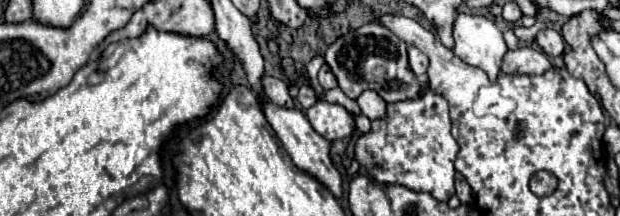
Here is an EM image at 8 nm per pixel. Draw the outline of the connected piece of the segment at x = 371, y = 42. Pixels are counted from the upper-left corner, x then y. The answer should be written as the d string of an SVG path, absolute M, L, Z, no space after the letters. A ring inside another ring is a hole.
M369 22L357 30L349 30L347 34L339 36L325 52L325 60L331 66L333 74L339 80L339 88L347 98L357 98L359 92L367 88L375 88L385 102L391 100L407 100L415 98L421 92L421 82L417 76L407 68L407 44L399 40L393 32L387 32L387 28ZM377 66L385 66L385 76L375 76L373 70Z

